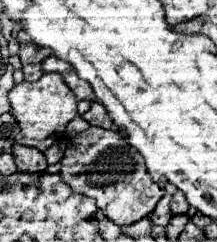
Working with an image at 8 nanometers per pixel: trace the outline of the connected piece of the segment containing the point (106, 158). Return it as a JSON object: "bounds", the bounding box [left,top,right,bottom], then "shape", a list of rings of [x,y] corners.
{"bounds":[60,126,164,226],"shape":[[[90,126],[88,130],[76,134],[68,140],[60,164],[62,180],[74,192],[94,198],[104,216],[118,226],[128,226],[150,216],[158,200],[164,196],[164,182],[156,184],[150,180],[142,180],[148,176],[144,176],[144,170],[138,168],[128,172],[128,142],[122,138],[120,132],[114,130]]]}

